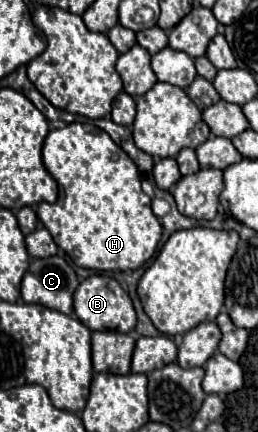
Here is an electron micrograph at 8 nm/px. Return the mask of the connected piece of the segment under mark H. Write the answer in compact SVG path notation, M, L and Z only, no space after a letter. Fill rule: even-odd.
M75 121L63 129L49 131L43 145L43 163L59 183L59 199L55 203L41 203L37 215L75 265L97 271L127 271L141 267L155 255L161 241L161 223L151 211L151 197L141 189L137 165L103 129Z

